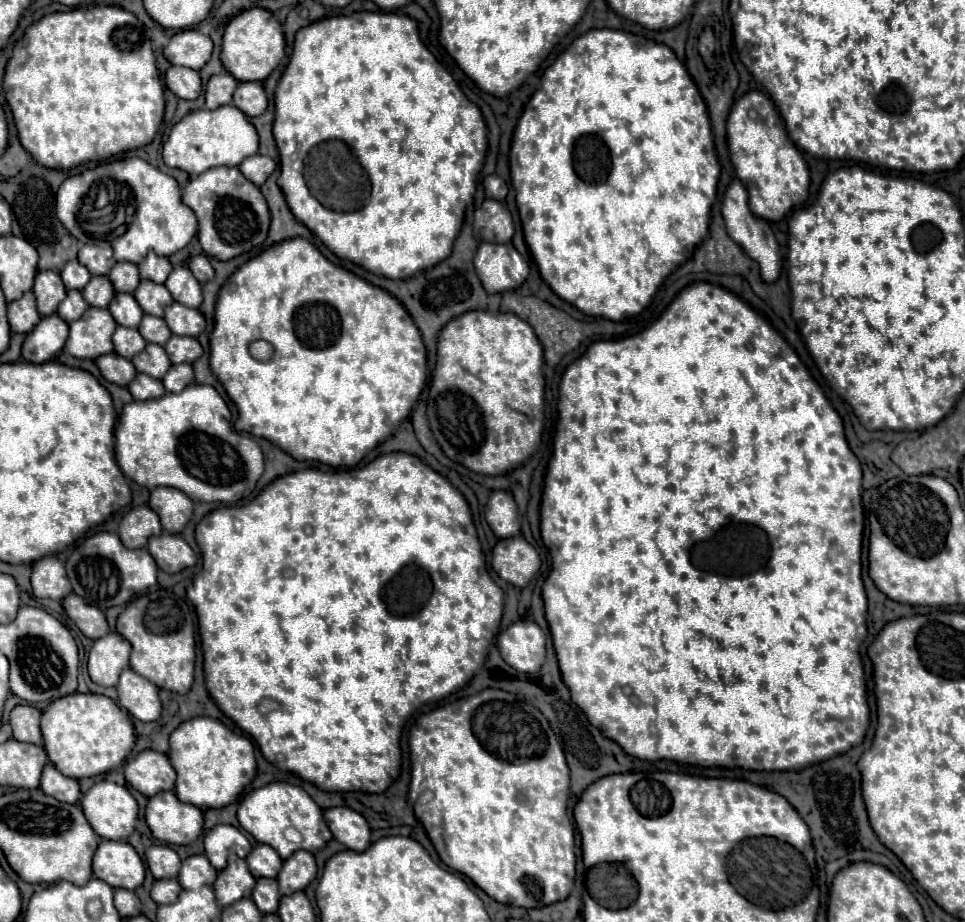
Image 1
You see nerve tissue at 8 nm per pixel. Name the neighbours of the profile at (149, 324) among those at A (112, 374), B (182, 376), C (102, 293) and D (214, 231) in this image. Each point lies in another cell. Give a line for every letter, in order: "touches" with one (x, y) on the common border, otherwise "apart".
A: apart
B: apart
C: apart
D: apart

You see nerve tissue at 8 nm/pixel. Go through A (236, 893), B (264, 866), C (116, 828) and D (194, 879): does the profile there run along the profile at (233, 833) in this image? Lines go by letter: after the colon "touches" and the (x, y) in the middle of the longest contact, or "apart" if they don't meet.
A: touches (227, 860)
B: touches (250, 851)
C: apart
D: touches (210, 862)

